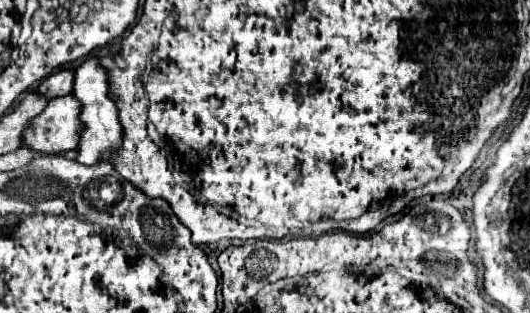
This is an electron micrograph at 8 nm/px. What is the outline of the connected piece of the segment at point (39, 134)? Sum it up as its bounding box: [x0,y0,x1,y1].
[21,94,83,156]

